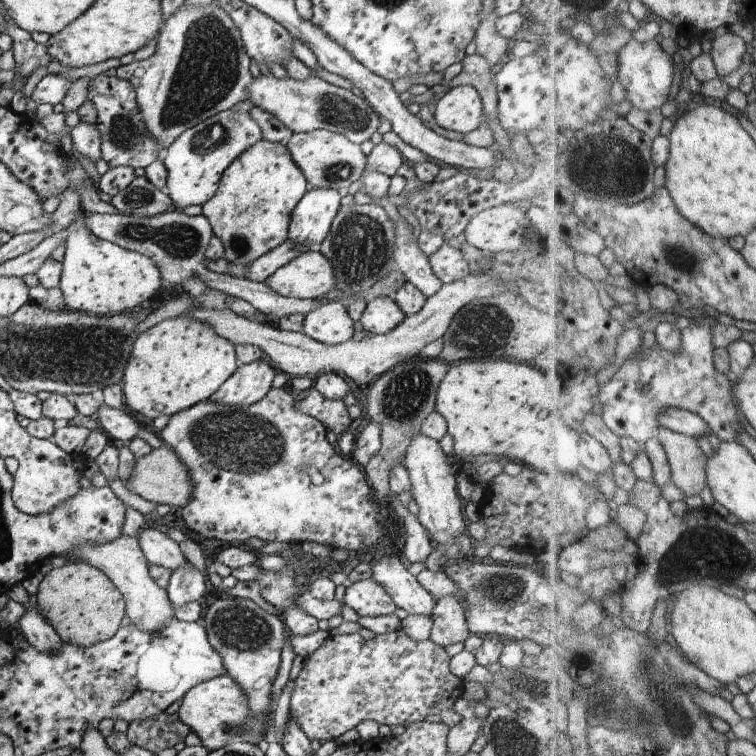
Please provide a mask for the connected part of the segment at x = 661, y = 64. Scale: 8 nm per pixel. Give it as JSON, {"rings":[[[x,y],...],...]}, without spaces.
{"rings":[[[660,38],[648,42],[633,39],[619,54],[619,81],[628,91],[628,99],[637,108],[647,111],[662,108],[670,100],[672,86],[677,82],[673,52],[666,51],[662,43]]]}

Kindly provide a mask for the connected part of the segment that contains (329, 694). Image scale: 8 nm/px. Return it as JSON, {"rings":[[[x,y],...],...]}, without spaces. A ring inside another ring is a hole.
{"rings":[[[400,629],[393,634],[375,635],[370,640],[364,640],[359,634],[348,634],[341,636],[329,636],[329,638],[322,644],[319,644],[317,650],[311,653],[304,664],[304,668],[298,678],[294,682],[294,690],[292,690],[292,698],[290,698],[290,715],[297,723],[297,726],[307,735],[307,738],[312,742],[318,740],[321,744],[327,741],[336,741],[339,736],[342,736],[346,731],[355,728],[364,720],[374,720],[378,725],[390,725],[394,728],[397,725],[412,725],[413,723],[424,721],[427,716],[438,714],[442,717],[443,722],[450,728],[462,721],[454,709],[454,704],[459,700],[463,694],[464,680],[451,675],[449,670],[449,661],[451,658],[445,652],[444,647],[437,646],[431,640],[423,642],[415,642],[408,638]]]}

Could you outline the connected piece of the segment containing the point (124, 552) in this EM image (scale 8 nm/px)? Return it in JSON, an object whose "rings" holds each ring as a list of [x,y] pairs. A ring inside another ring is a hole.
{"rings":[[[122,534],[117,540],[100,545],[85,543],[78,550],[66,555],[90,564],[108,576],[115,588],[124,596],[126,616],[138,629],[148,633],[157,633],[173,620],[175,612],[167,592],[150,577],[150,565],[143,554],[137,535],[131,538]]]}

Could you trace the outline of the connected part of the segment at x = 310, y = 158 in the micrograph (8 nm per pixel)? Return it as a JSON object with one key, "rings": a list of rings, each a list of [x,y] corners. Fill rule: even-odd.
{"rings":[[[325,129],[294,133],[284,146],[310,188],[333,189],[342,197],[348,194],[349,186],[361,178],[367,166],[367,157],[358,144],[352,143],[345,135]]]}

